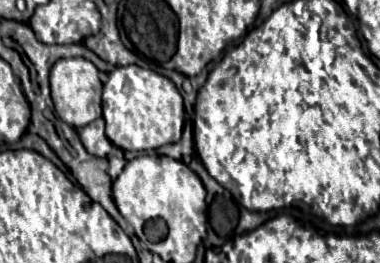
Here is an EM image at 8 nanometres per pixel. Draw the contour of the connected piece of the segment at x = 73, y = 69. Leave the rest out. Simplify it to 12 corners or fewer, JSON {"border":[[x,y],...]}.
{"border":[[83,57],[51,67],[57,115],[81,129],[99,113],[97,67]]}

